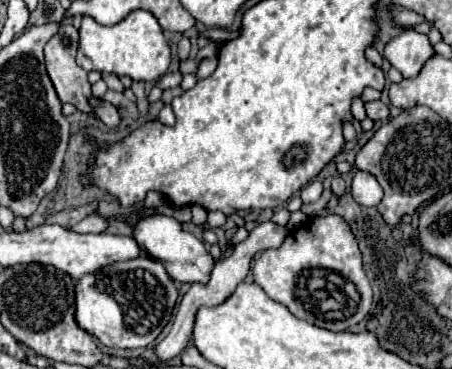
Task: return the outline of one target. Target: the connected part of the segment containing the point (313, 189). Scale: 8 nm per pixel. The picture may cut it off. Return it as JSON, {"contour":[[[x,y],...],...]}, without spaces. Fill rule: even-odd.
{"contour":[[[320,181],[308,183],[301,191],[300,197],[304,204],[311,203],[320,198],[323,192],[323,184]]]}

